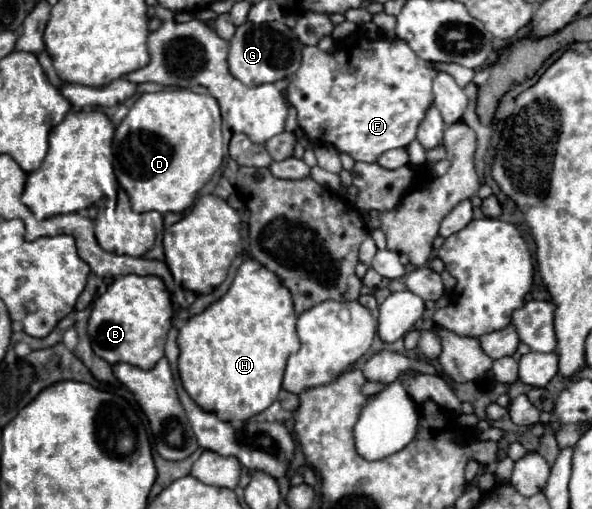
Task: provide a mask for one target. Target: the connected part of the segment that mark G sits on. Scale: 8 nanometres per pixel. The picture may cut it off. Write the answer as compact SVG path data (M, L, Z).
M246 22L236 28L234 38L230 40L228 66L234 78L246 86L258 86L264 82L278 82L286 76L292 76L300 66L302 44L296 34L286 24L270 24L266 30L252 22Z

